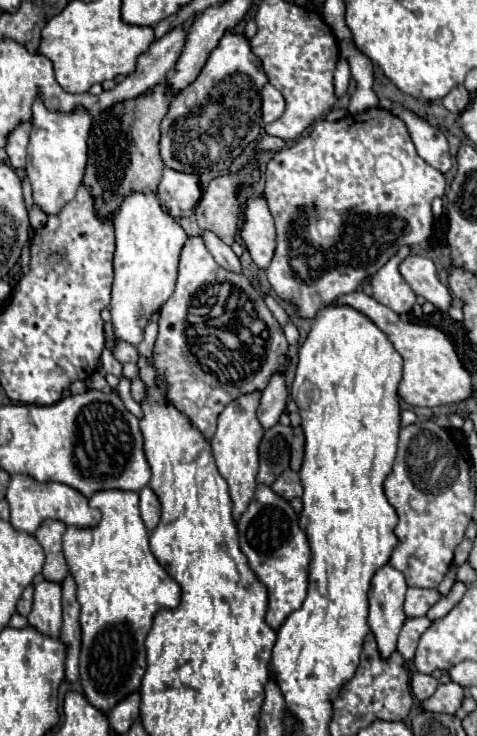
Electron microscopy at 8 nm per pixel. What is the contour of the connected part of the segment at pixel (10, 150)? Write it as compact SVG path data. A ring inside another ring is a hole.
M31 122L19 124L7 140L7 154L9 154L9 164L13 170L23 170L27 162L27 144L29 144L29 134L31 134Z

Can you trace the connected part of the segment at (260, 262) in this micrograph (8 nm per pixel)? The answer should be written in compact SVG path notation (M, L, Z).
M251 196L247 200L241 240L253 262L259 268L267 268L275 252L275 224L263 196Z

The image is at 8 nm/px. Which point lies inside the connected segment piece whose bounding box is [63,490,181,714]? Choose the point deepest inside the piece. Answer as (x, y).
(120, 586)

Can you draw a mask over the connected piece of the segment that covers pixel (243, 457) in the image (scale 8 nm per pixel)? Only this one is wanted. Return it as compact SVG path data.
M259 392L253 394L245 394L241 398L237 398L235 402L231 402L221 414L219 414L219 424L217 424L217 432L211 440L211 454L215 458L217 470L219 474L225 478L227 486L229 486L229 496L233 502L233 520L237 522L239 516L247 510L247 504L253 500L255 496L255 486L257 486L257 448L263 436L263 428L257 420L257 408L259 408Z

